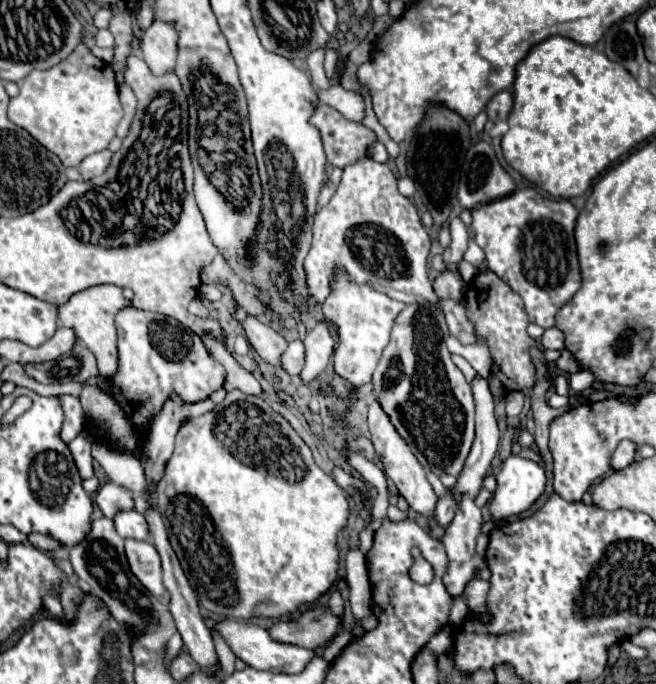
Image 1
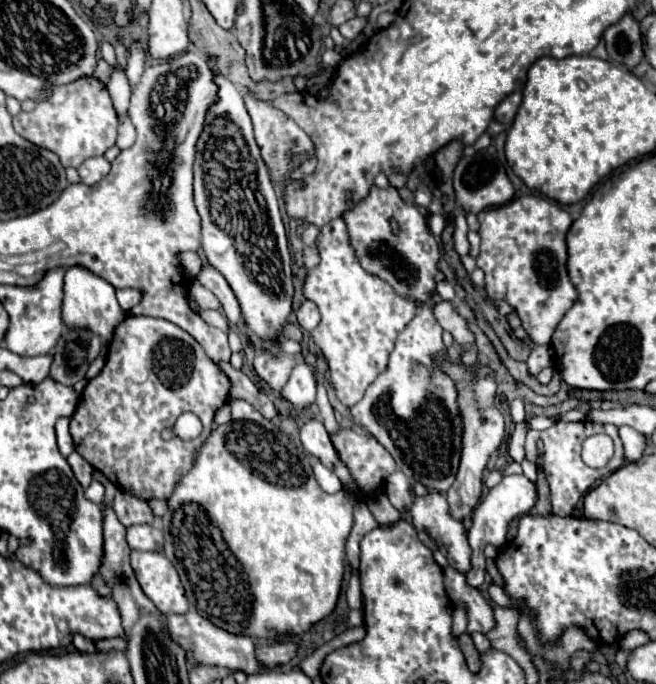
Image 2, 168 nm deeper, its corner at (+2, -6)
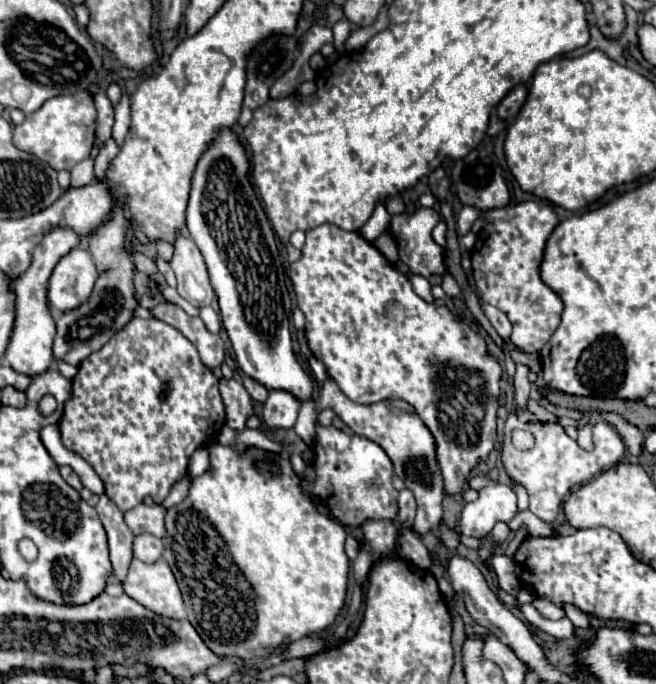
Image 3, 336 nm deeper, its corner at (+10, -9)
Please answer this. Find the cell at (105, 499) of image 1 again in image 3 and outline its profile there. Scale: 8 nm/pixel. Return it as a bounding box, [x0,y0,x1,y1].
[124,504,166,538]

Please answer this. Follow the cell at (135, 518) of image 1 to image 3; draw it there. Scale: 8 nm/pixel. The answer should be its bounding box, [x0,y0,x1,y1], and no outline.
[134,534,164,564]

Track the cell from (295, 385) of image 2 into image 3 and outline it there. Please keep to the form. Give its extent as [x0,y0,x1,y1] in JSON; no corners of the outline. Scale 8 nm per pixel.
[262,390,300,428]

